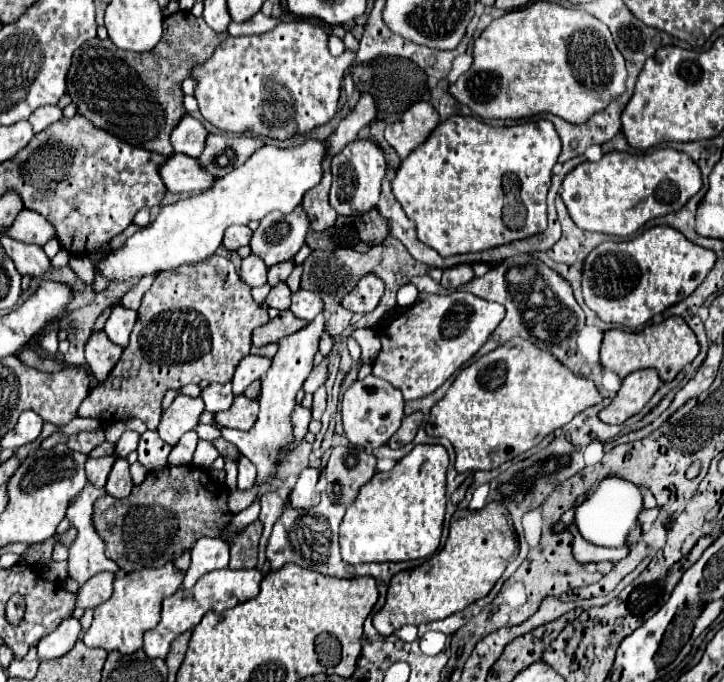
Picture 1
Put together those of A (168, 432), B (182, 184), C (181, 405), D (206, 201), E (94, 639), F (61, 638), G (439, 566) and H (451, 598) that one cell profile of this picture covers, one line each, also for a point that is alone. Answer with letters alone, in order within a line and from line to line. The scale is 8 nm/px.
A C
B
D
E
F
G H

